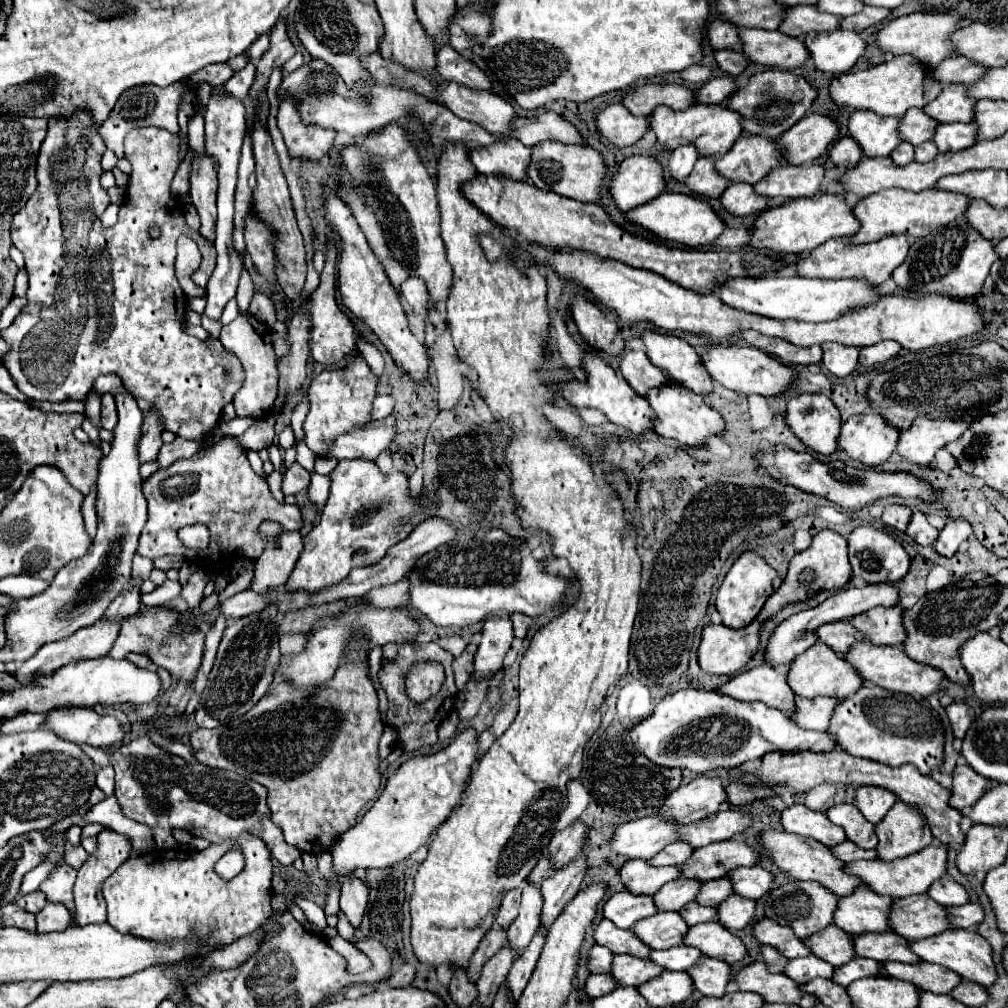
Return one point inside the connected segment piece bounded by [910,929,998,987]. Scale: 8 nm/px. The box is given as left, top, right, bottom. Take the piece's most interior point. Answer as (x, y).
(966, 952)

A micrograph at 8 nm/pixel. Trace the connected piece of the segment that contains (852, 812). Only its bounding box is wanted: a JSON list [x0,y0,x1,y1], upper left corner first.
[828,803,878,849]

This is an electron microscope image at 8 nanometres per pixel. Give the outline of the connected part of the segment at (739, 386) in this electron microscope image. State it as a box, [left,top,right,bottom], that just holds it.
[702,345,794,395]

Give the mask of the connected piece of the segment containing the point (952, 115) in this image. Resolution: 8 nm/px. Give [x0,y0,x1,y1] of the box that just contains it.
[924,83,978,123]

